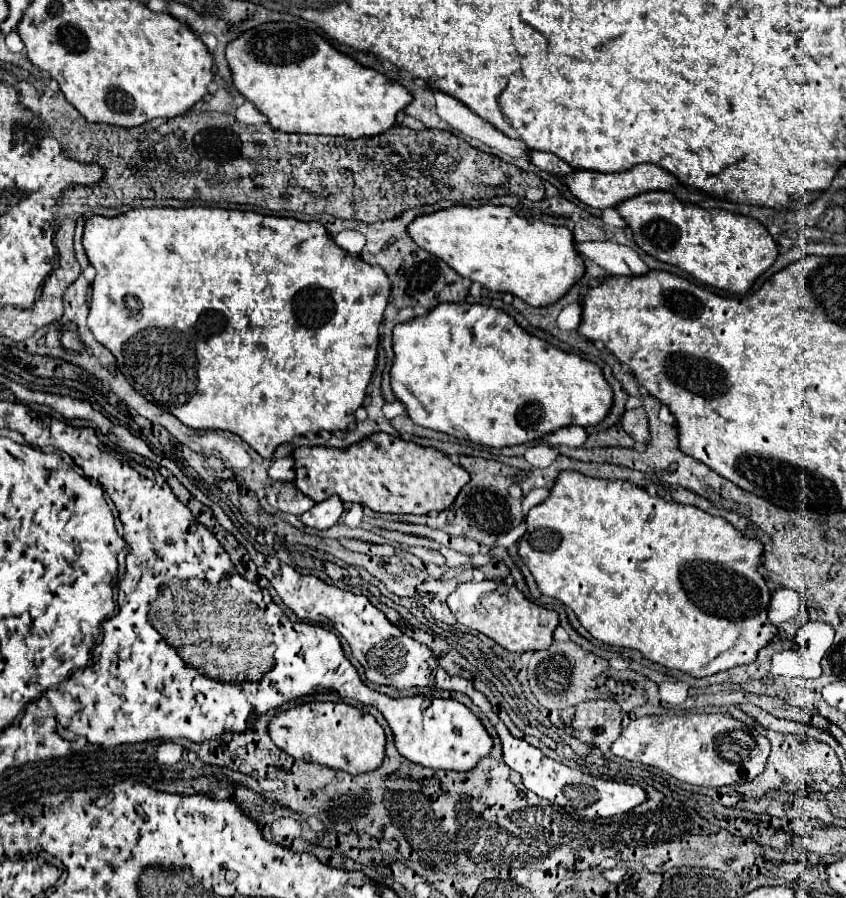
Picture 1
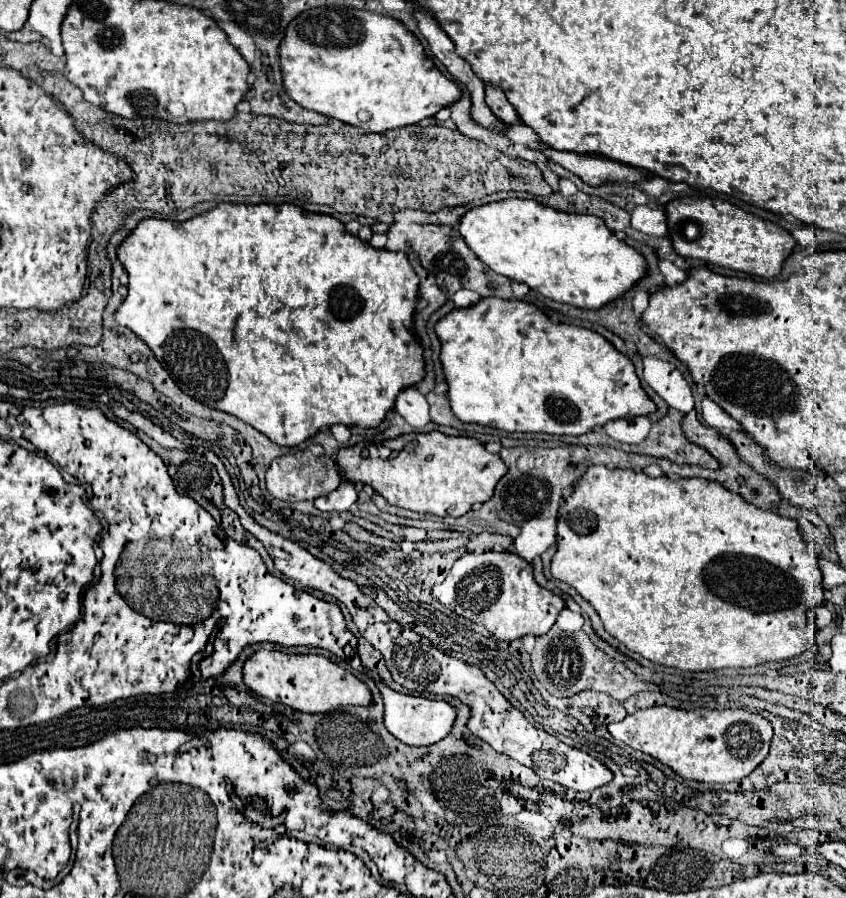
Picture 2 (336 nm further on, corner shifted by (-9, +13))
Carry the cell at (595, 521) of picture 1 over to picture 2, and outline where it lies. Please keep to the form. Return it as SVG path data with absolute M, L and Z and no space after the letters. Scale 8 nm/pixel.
M591 465L589 471L575 483L575 491L573 495L567 499L565 507L561 509L559 513L559 525L557 525L557 553L551 561L551 575L559 581L565 581L567 585L571 585L573 589L577 589L577 593L589 601L595 611L599 613L601 621L603 621L603 627L607 629L607 633L611 633L619 643L623 643L629 651L633 653L639 653L641 657L653 661L653 663L659 663L659 665L667 665L667 667L675 667L675 669L683 669L683 671L715 671L715 669L723 669L723 667L755 667L755 665L761 665L761 663L769 663L769 661L783 661L783 659L791 659L791 657L797 657L801 653L805 653L809 649L809 641L803 637L803 629L811 623L811 617L809 613L819 607L823 603L823 577L821 577L821 569L819 569L819 563L817 563L817 555L815 551L803 541L803 537L799 535L797 531L797 521L789 519L789 517L781 517L773 511L765 511L765 509L759 509L751 503L747 503L745 499L741 499L737 493L731 493L729 489L725 489L723 485L715 483L715 481L709 481L709 479L669 479L667 475L663 477L647 477L643 471L637 473L637 471L631 471L631 469L607 469L603 465Z

